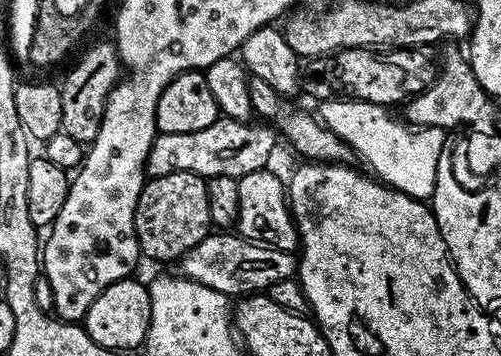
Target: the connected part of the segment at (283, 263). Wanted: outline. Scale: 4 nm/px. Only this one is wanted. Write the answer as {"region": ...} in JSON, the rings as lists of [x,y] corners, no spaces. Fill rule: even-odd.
{"region":[[[211,232],[196,248],[192,248],[180,259],[181,273],[185,277],[204,284],[227,296],[245,296],[255,292],[269,291],[276,280],[295,277],[296,258],[289,250],[277,250],[271,246],[261,246],[250,242],[234,232]]]}

